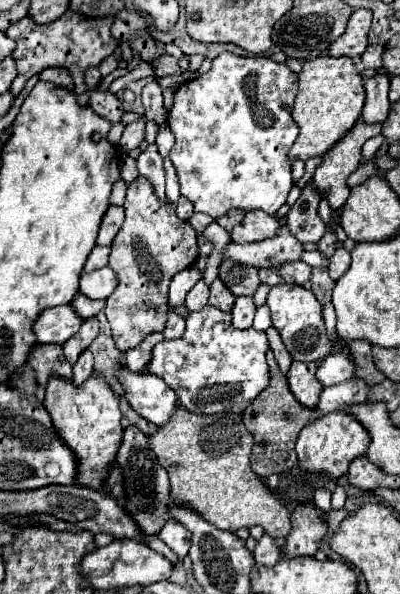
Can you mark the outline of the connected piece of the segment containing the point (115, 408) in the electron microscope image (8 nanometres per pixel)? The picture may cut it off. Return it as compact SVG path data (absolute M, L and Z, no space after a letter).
M96 373L82 387L76 387L74 383L60 377L52 377L46 387L44 407L50 413L54 429L62 437L62 443L74 451L78 465L82 465L82 479L76 479L76 485L92 487L96 491L104 489L108 471L116 463L118 445L122 443L124 429L120 397L114 395L106 381Z

